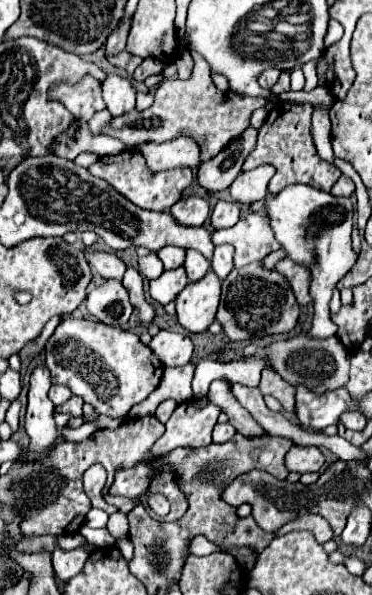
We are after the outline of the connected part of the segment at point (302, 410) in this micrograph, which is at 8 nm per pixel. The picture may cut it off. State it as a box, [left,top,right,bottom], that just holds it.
[296,387,352,431]

